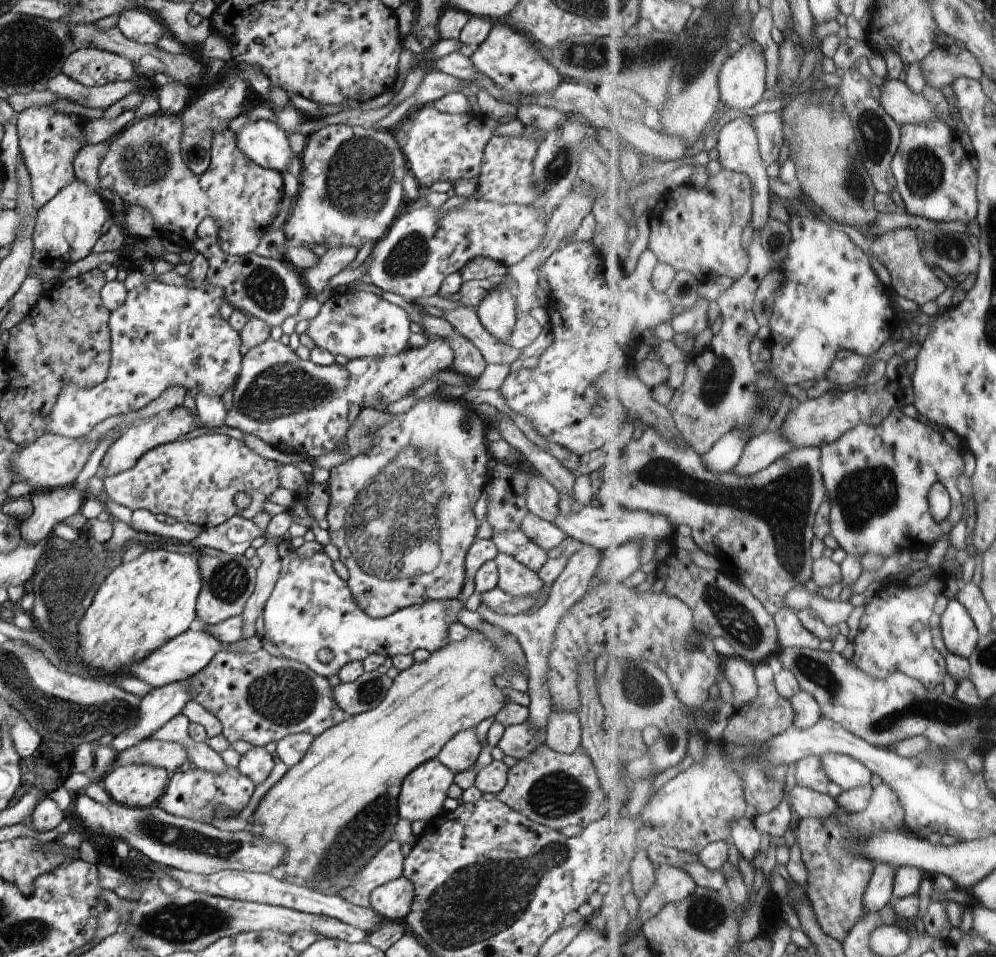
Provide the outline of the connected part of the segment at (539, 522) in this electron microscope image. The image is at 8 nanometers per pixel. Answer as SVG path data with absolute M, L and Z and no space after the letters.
M530 512L522 519L520 530L545 551L562 545L567 536L558 525Z

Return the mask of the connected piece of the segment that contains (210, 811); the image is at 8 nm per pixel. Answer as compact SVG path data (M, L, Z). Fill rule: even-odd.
M228 767L227 771L221 775L213 775L205 770L194 768L186 772L180 770L174 772L167 780L164 794L159 798L157 804L162 810L175 817L188 816L196 818L196 821L210 824L213 817L225 818L225 814L214 811L217 806L224 806L232 813L240 813L246 808L252 794L254 794L256 784L246 775L243 775L236 767Z

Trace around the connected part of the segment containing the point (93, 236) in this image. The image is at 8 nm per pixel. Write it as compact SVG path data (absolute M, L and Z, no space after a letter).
M78 180L66 185L54 198L37 208L32 234L33 261L56 270L66 269L73 262L90 255L103 235L104 222L113 216L110 203Z

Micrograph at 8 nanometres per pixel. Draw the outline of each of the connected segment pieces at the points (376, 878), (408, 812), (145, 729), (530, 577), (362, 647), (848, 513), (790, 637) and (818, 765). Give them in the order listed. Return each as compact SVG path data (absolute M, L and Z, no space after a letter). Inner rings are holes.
M388 841L359 871L351 885L341 891L340 897L353 905L370 907L369 896L375 888L403 876L405 856L400 847L398 841Z
M437 757L423 762L404 778L399 794L399 816L411 822L416 819L430 820L444 810L443 802L446 800L448 788L452 786L455 772L444 766Z
M192 679L156 687L141 698L135 723L116 735L110 747L117 753L122 752L148 739L171 718L178 716L186 702L193 698Z
M498 552L495 558L499 581L497 586L513 597L529 597L536 595L543 582L537 572L519 563L513 556Z
M316 541L305 542L299 548L293 548L290 554L281 560L278 580L262 611L265 626L262 638L274 642L280 648L282 657L307 664L316 674L328 679L330 676L338 675L345 664L352 661L362 662L374 652L392 659L398 655L412 655L416 649L426 649L432 653L451 642L449 629L454 623L459 622L458 614L464 607L458 597L426 601L382 618L374 618L352 600L348 583L338 576L332 563L333 561L324 553L324 547ZM322 648L328 648L334 653L331 662L324 664L318 660L318 652Z
M895 410L882 424L863 424L853 428L849 433L846 433L842 438L836 442L830 443L823 447L823 471L826 477L827 485L831 490L831 501L833 502L832 511L832 528L836 538L840 541L851 555L856 555L864 558L866 555L875 554L889 559L893 557L898 551L902 550L924 550L930 552L933 548L944 539L948 537L950 532L956 528L956 524L960 524L964 520L966 514L966 506L968 502L966 494L961 488L961 478L966 475L966 458L964 458L964 449L952 446L952 442L948 442L948 438L942 434L941 430L927 422L923 417L912 418L908 414L904 414L902 410ZM938 483L944 483L953 494L954 508L946 519L940 519L934 512L932 512L932 502L930 493L932 493L933 486Z
M790 608L782 609L775 617L781 632L782 646L822 648L823 638L810 630L801 620L801 616Z
M810 755L793 768L793 776L798 784L810 787L824 794L830 794L833 778L826 768L823 755Z

